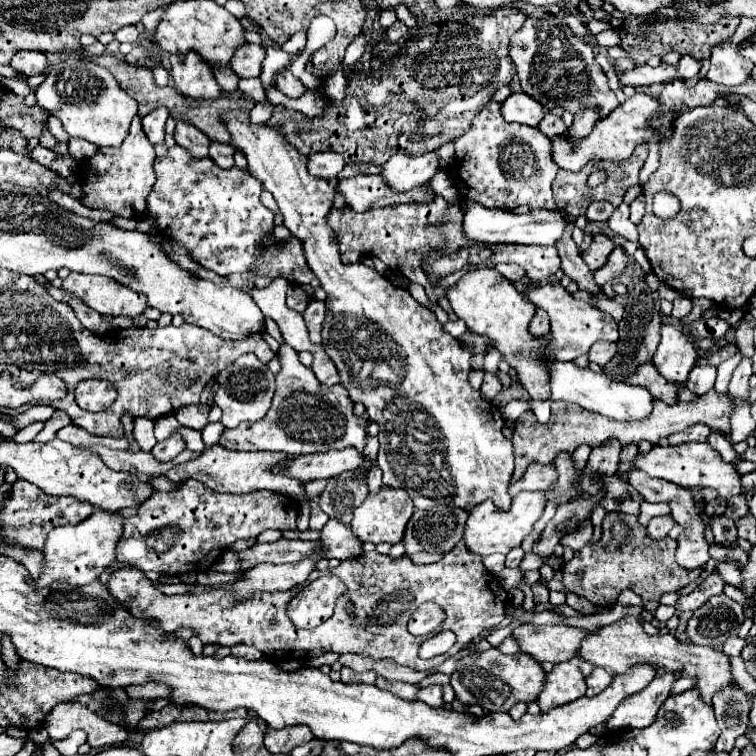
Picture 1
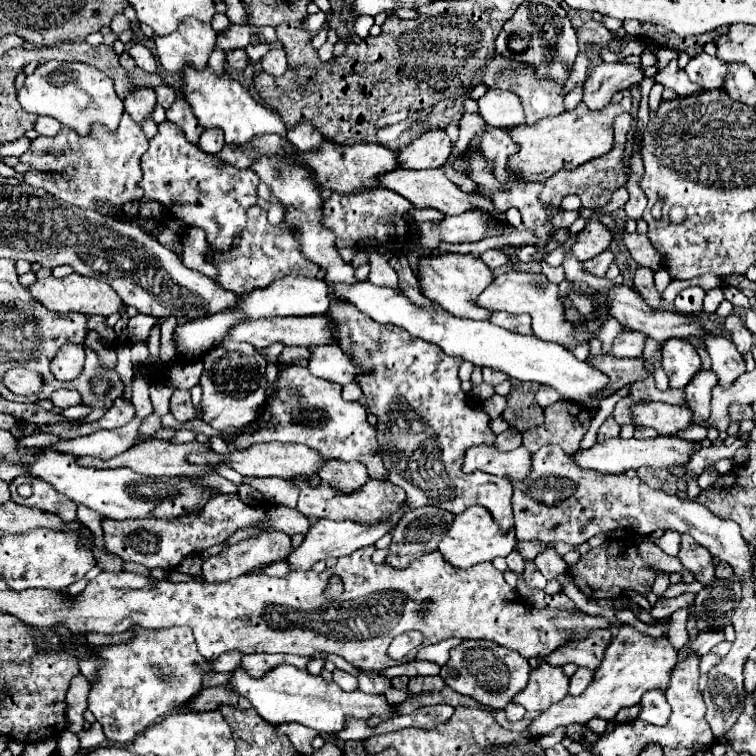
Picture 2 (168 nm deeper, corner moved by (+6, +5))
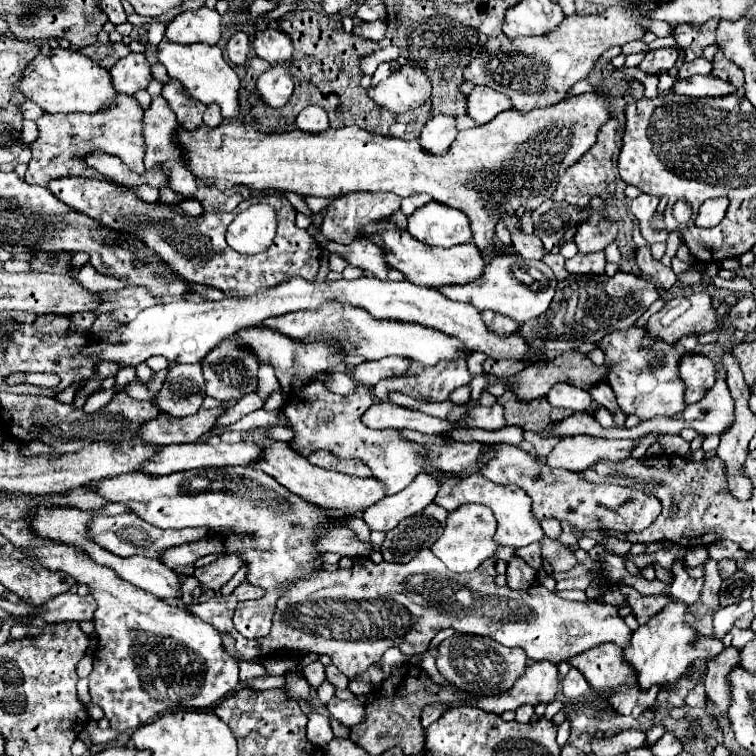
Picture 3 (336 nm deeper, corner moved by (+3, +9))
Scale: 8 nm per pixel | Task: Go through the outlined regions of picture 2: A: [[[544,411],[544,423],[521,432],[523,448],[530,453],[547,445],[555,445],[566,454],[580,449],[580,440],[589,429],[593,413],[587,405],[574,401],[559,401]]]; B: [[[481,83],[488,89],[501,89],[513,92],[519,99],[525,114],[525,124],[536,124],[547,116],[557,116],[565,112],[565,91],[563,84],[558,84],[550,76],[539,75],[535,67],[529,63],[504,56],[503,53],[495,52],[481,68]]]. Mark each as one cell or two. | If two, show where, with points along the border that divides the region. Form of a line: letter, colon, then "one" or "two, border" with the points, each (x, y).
A: one
B: one

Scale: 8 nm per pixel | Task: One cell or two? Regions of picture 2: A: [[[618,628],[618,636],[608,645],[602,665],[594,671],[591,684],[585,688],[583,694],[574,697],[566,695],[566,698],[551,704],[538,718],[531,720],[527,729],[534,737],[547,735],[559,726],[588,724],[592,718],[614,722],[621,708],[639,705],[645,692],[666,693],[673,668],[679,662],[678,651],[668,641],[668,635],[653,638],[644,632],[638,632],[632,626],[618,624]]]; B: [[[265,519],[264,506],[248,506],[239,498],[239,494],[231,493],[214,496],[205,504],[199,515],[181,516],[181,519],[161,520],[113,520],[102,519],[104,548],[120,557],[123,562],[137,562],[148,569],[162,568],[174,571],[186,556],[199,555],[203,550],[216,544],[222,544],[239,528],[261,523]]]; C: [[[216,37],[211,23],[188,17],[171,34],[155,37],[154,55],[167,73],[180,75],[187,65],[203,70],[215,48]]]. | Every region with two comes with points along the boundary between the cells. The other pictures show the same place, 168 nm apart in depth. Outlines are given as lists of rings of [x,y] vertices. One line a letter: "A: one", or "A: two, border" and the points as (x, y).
A: one
B: one
C: one

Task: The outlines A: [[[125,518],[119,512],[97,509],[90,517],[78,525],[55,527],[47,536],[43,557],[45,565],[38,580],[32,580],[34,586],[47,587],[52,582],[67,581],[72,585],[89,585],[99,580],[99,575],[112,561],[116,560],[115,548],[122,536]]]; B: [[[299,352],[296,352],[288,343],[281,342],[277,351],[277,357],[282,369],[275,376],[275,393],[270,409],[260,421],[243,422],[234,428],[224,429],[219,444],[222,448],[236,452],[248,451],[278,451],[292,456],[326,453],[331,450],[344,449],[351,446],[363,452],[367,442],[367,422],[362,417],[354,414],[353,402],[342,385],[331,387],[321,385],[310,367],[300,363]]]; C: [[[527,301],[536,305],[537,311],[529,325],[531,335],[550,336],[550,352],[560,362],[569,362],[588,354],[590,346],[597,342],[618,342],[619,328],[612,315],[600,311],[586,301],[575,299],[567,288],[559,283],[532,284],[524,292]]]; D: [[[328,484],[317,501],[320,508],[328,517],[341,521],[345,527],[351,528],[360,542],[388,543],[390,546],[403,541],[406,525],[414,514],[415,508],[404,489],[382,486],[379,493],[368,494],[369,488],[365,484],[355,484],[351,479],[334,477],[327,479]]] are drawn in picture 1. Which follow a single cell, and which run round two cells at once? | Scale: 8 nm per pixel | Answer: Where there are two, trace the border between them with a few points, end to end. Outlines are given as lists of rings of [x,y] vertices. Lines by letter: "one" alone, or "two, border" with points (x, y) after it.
A: one
B: one
C: two, border (537, 308), (542, 308), (548, 315), (549, 334)
D: two, border (368, 494), (352, 512), (351, 527)

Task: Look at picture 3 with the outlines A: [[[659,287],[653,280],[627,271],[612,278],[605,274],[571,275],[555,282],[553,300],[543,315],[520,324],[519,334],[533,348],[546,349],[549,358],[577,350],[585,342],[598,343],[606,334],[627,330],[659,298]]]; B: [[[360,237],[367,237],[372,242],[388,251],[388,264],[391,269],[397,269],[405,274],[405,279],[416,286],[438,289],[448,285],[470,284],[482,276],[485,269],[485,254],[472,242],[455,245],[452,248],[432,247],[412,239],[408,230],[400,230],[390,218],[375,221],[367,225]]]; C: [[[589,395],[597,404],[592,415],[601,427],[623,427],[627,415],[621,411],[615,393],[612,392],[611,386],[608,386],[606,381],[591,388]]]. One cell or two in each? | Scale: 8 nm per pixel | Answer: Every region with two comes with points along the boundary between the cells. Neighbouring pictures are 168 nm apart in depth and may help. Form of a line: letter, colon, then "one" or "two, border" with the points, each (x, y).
A: one
B: one
C: two, border (597, 405), (602, 405), (610, 413), (615, 426)

